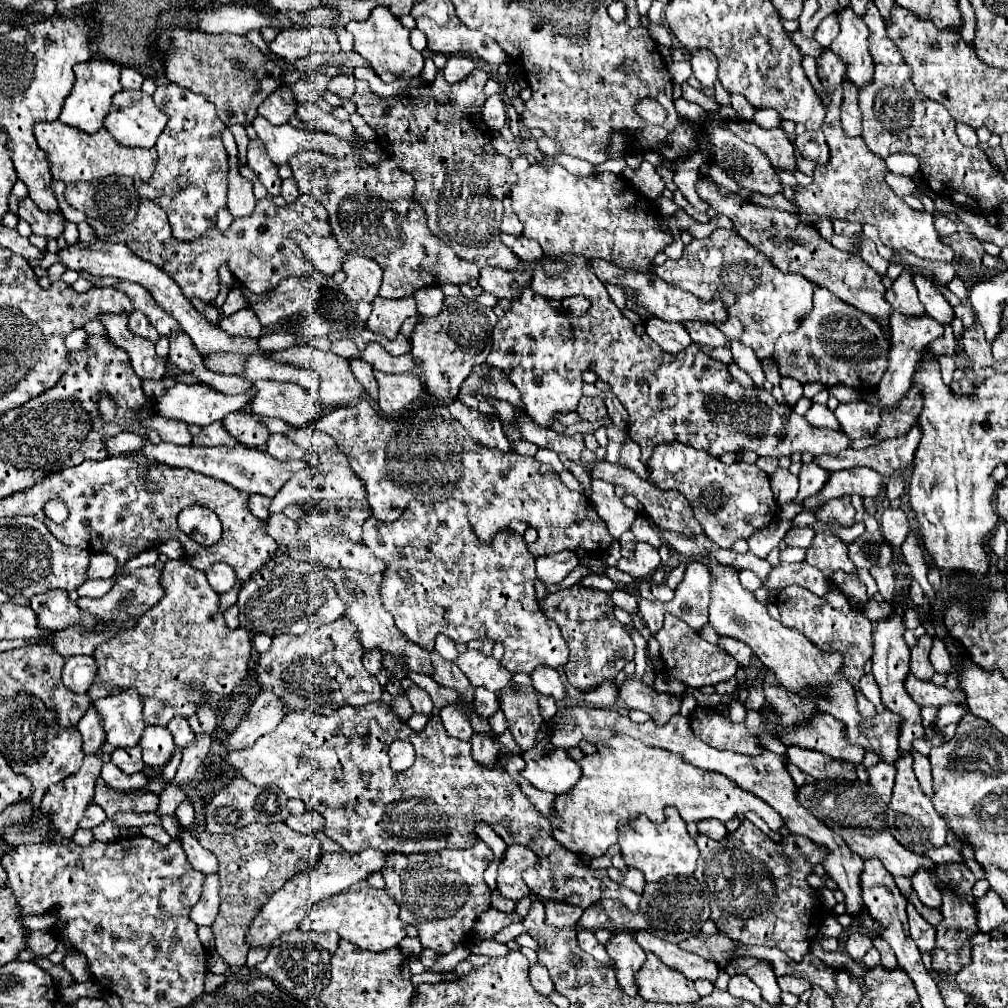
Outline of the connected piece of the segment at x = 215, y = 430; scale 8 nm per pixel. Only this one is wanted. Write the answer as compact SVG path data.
M214 422L204 428L204 436L196 436L194 446L240 446L240 442L234 442L230 434L226 434L222 422Z

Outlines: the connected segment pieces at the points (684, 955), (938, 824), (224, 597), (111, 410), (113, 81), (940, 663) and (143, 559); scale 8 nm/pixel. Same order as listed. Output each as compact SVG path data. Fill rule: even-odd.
M636 930L632 934L646 952L656 954L662 962L666 962L666 964L674 966L676 970L684 972L690 980L696 980L696 978L708 978L710 982L716 980L718 966L714 966L714 962L710 962L702 956L690 954L690 952L686 952L686 950L666 942L666 940L660 940L654 934L646 934L646 930Z
M900 754L894 766L896 766L896 784L894 784L892 800L888 804L888 824L894 838L916 854L926 854L932 848L946 846L948 826L940 818L940 814L934 810L930 798L922 792L912 770L912 754Z
M237 578L234 588L232 588L230 592L220 595L220 612L224 614L227 608L237 602L237 596L241 585L242 582Z
M100 394L100 398L98 398L98 410L102 414L102 422L112 422L118 408L116 408L114 398L110 398L110 394Z
M86 60L78 64L78 76L76 76L76 86L72 92L66 96L66 102L62 106L60 122L72 128L78 128L86 134L96 134L104 126L106 112L110 110L112 96L122 90L120 84L120 66L114 62L102 62L102 60Z
M936 638L934 644L932 644L932 652L930 652L930 662L934 666L934 670L938 674L948 674L952 672L952 660L950 660L950 652L944 644L944 640Z
M148 550L148 552L142 552L140 556L132 558L128 564L126 564L126 572L128 570L134 570L134 568L140 568L140 566L150 566L158 560L158 552L156 550Z

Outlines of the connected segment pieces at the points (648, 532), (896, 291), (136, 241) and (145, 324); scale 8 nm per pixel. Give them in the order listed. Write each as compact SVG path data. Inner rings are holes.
M638 516L636 522L632 524L632 534L636 536L638 542L646 542L646 544L650 544L650 546L654 546L654 548L660 548L660 546L662 546L660 534L656 532L656 528L652 528L642 516Z
M902 270L898 280L894 280L892 288L886 290L886 302L890 302L892 310L908 314L908 316L924 316L924 306L918 300L918 290L914 290L912 272Z
M302 194L294 204L286 204L284 208L278 208L270 198L262 198L258 200L254 212L246 218L236 218L226 234L222 234L218 228L210 228L196 242L176 240L170 232L166 212L162 212L154 202L142 200L134 224L130 224L124 232L102 238L106 238L106 242L126 242L136 256L164 270L182 288L186 298L200 298L202 302L212 304L218 294L220 262L228 264L236 281L254 294L272 290L284 278L306 276L312 272L314 266L302 254L302 246L294 238L296 232L306 236L332 234L326 208L316 198Z
M134 310L130 316L128 316L128 328L130 332L142 336L142 338L148 338L150 342L158 342L160 334L154 330L154 326L150 326L150 320L140 312L140 310Z

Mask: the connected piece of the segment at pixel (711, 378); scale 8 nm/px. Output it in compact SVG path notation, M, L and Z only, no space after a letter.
M530 286L522 290L520 298L512 302L512 308L496 322L492 330L492 352L484 364L486 370L500 368L520 390L524 400L526 414L540 426L550 426L556 420L554 414L575 411L582 397L584 370L592 368L598 378L606 380L612 392L618 396L622 406L628 410L628 434L642 448L642 458L652 454L656 442L678 440L696 450L704 450L712 456L722 456L724 452L754 450L758 456L790 456L794 452L810 452L814 456L832 454L838 456L842 450L852 446L852 438L846 438L842 430L816 428L810 426L802 416L778 406L770 392L764 388L744 388L732 374L726 364L704 354L696 344L690 344L686 350L670 356L660 350L660 346L650 336L638 336L634 324L614 306L614 304L592 304L590 310L582 316L568 312L554 312L544 296L532 292Z

